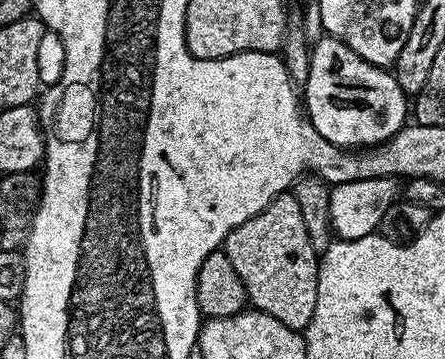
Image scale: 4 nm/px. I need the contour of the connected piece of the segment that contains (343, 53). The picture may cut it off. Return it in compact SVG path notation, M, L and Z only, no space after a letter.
M325 34L322 37L317 45L312 45L309 73L303 81L303 108L307 119L313 123L313 129L342 150L360 150L391 139L407 123L407 95L400 88L394 73L359 58L351 46L336 40L334 36Z

